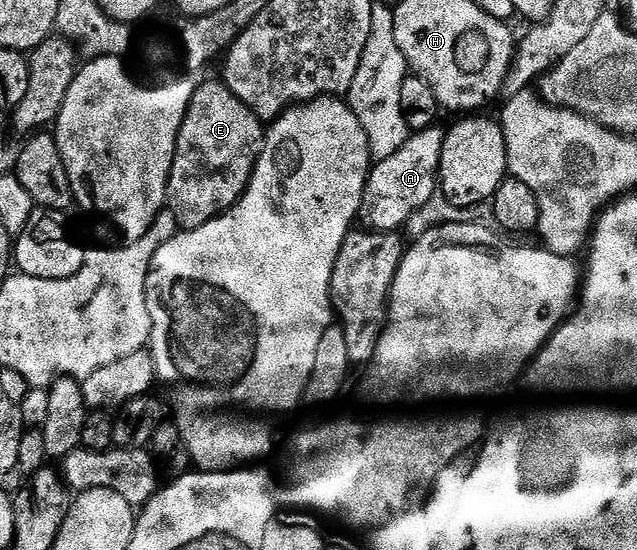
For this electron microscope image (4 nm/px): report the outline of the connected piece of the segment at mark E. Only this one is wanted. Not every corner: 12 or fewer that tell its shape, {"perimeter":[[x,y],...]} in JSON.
{"perimeter":[[224,81],[196,88],[167,209],[207,225],[245,194],[263,120]]}

